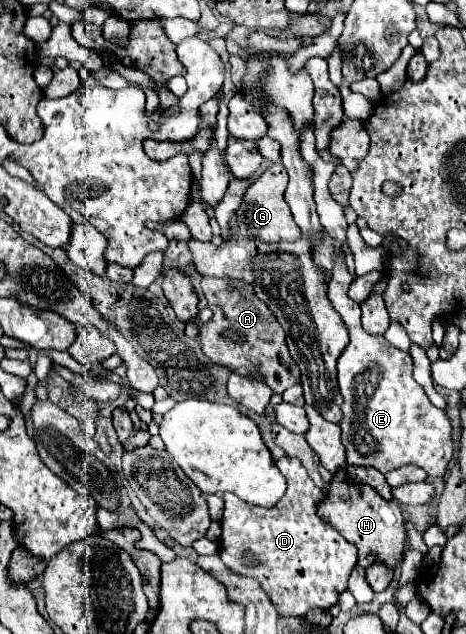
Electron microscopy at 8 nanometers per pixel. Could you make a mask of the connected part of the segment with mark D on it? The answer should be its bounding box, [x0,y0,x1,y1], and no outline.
[219,456,357,618]

